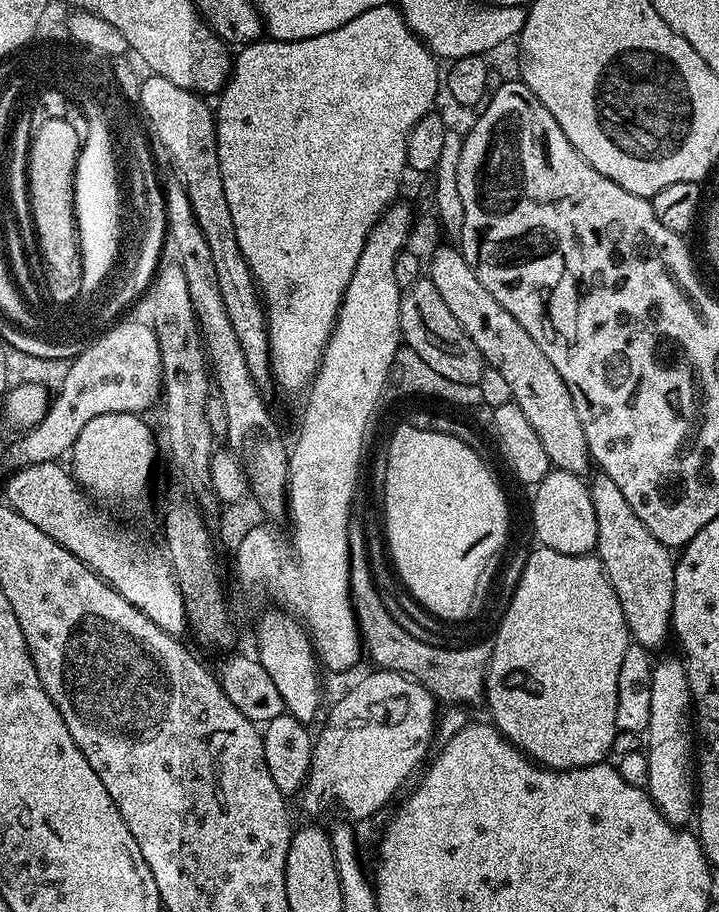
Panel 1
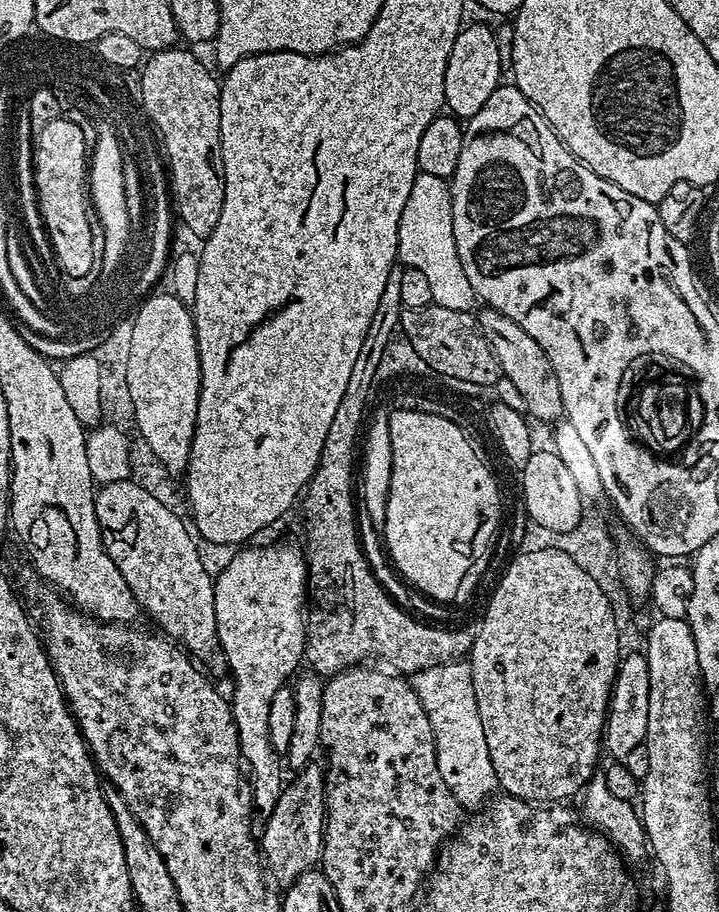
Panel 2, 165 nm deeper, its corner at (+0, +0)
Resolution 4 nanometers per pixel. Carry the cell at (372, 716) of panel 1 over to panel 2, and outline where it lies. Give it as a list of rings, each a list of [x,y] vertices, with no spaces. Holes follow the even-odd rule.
[[[316,762],[305,765],[292,777],[293,780],[283,785],[278,802],[272,812],[267,813],[264,824],[264,833],[261,831],[258,836],[258,847],[262,853],[263,863],[266,865],[266,872],[273,881],[280,883],[280,886],[293,884],[304,872],[313,871],[320,864],[320,851],[324,849],[324,821],[326,819],[326,772]]]

